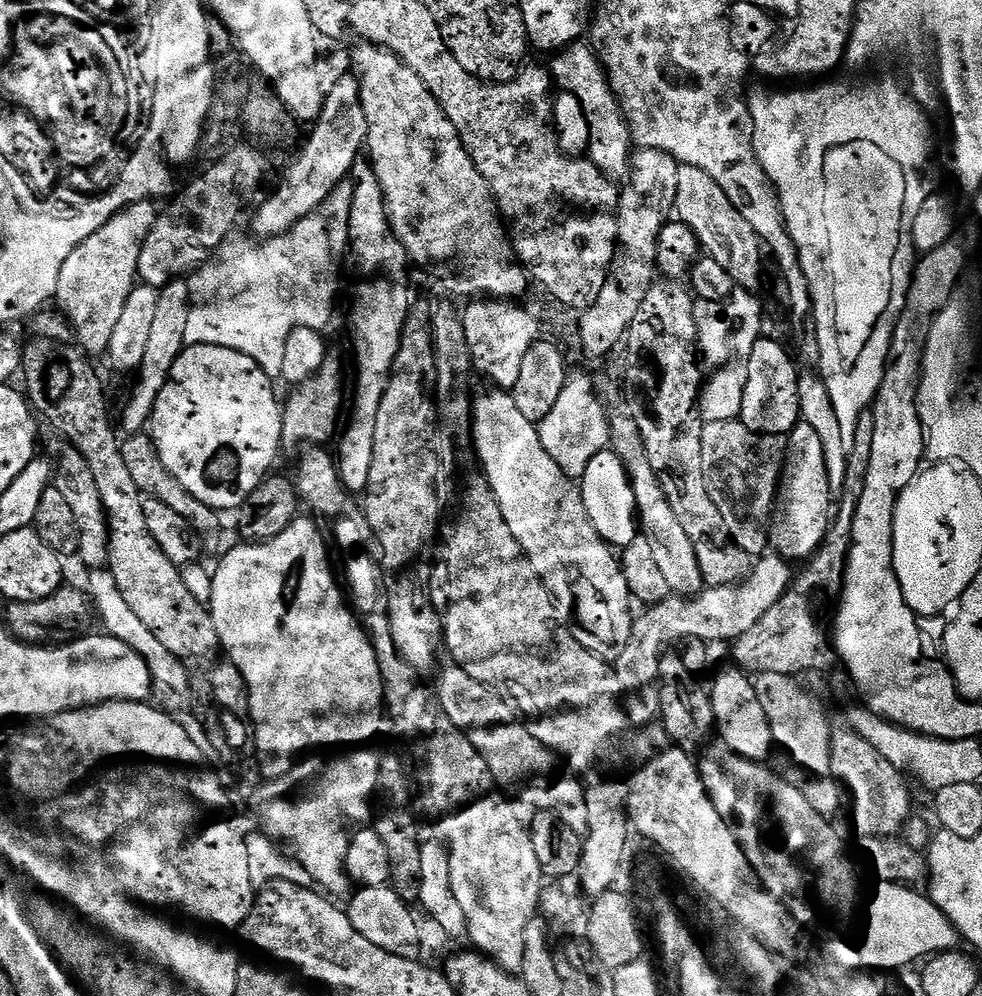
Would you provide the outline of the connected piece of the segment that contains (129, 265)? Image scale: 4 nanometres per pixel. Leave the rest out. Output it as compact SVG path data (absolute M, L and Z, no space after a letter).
M151 199L143 200L117 213L77 246L62 266L55 303L60 303L57 304L59 311L72 323L79 347L93 357L107 353L122 310L126 310L126 298L130 298L133 288L137 287L142 248L158 217L158 208L152 204L155 203Z

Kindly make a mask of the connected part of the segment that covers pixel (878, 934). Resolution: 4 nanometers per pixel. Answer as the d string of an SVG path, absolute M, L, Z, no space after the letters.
M877 883L875 887L864 908L864 929L860 932L858 943L860 962L865 969L892 972L915 960L923 961L957 947L958 933L955 926L925 893L923 896L916 892L920 890L906 884Z

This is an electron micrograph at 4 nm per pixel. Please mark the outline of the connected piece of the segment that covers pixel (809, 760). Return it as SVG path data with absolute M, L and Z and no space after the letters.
M758 674L754 680L755 692L762 704L764 716L771 727L773 743L784 746L793 760L816 774L831 773L833 723L823 706L814 696L802 690L795 678L782 674Z

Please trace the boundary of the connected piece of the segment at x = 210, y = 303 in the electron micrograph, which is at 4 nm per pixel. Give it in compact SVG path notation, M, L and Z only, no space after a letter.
M351 179L338 182L338 186L334 186L334 190L326 198L326 202L322 202L320 208L316 209L315 212L311 212L306 218L299 220L286 234L275 236L273 240L257 242L247 235L245 235L246 237L238 237L239 235L237 235L235 238L225 240L223 246L215 253L214 258L209 260L203 268L199 269L199 271L191 277L192 309L190 310L190 322L186 326L186 345L209 344L210 346L222 346L230 350L238 350L242 354L254 358L254 362L258 362L258 366L267 376L279 378L282 374L282 361L284 351L286 350L286 338L290 338L290 334L299 328L309 328L315 332L323 333L325 331L324 327L332 320L332 303L336 300L336 251L338 251L340 247L345 247L345 245L348 244L350 206L354 202L355 190L355 183L353 183Z

